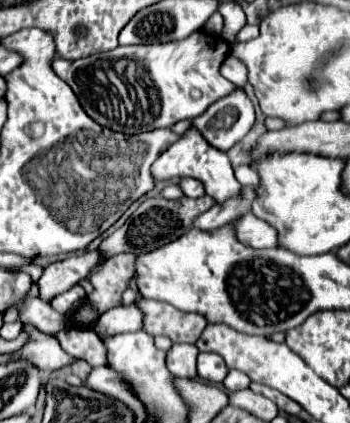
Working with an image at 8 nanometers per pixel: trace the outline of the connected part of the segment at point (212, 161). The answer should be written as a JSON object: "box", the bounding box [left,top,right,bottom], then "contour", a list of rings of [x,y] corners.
{"box":[151,127,241,203],"contour":[[[193,127],[183,135],[181,141],[173,143],[165,153],[159,155],[159,159],[151,165],[151,175],[155,181],[167,181],[173,177],[199,179],[205,183],[207,195],[213,197],[215,203],[225,203],[227,199],[241,197],[241,183],[233,175],[233,167],[231,167],[229,157],[219,149],[211,149],[209,143],[203,141],[203,137]]]}

